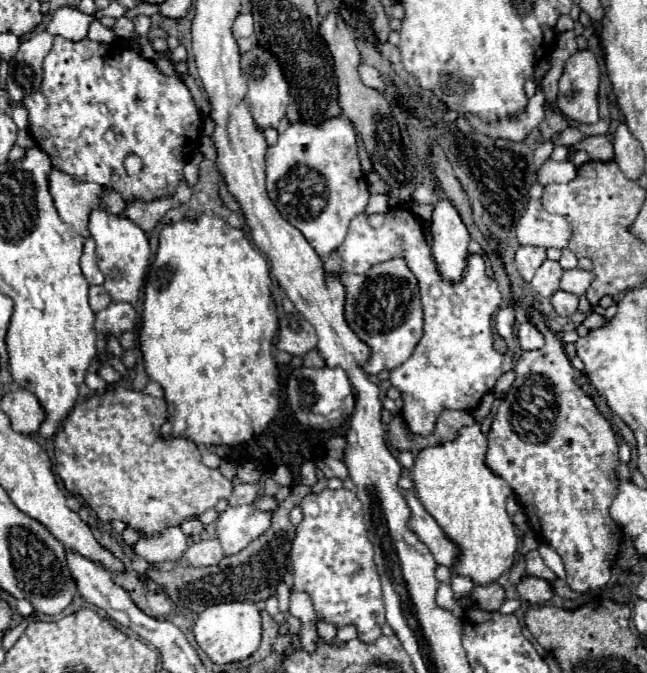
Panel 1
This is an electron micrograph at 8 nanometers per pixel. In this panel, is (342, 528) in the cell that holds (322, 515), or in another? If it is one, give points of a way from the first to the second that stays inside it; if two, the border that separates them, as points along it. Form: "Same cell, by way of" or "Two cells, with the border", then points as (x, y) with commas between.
Same cell, by way of (331, 527)

